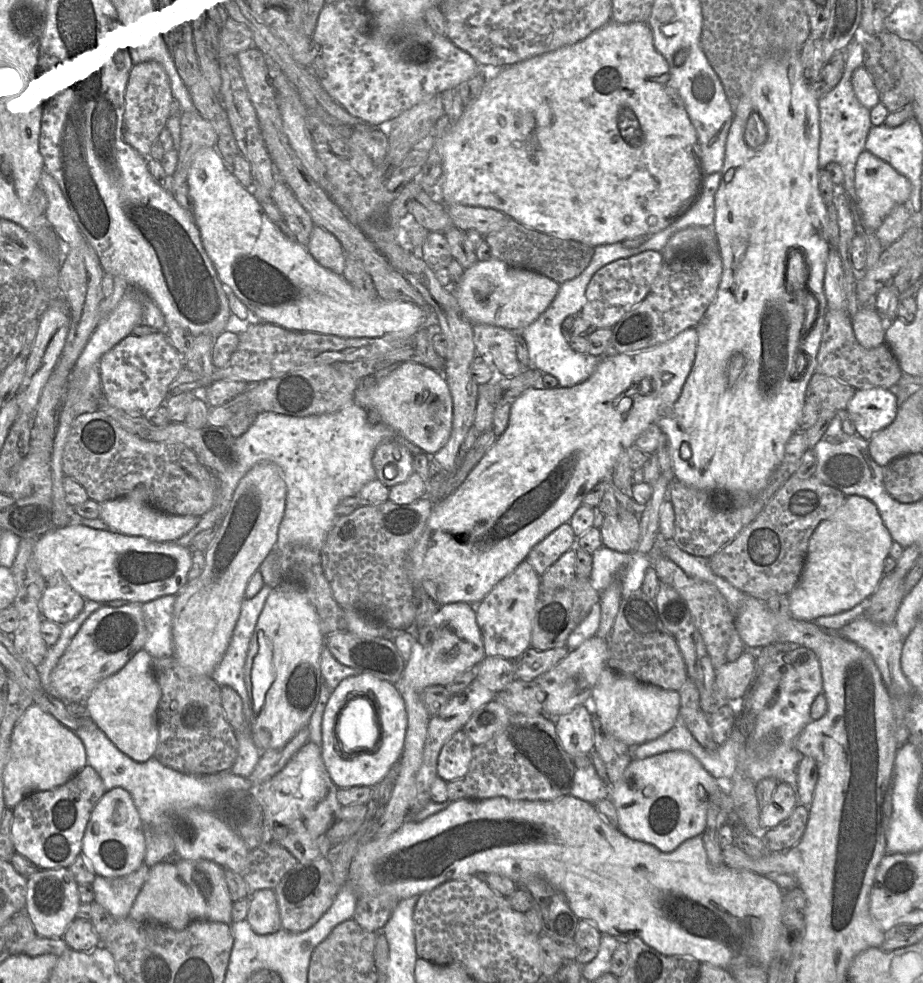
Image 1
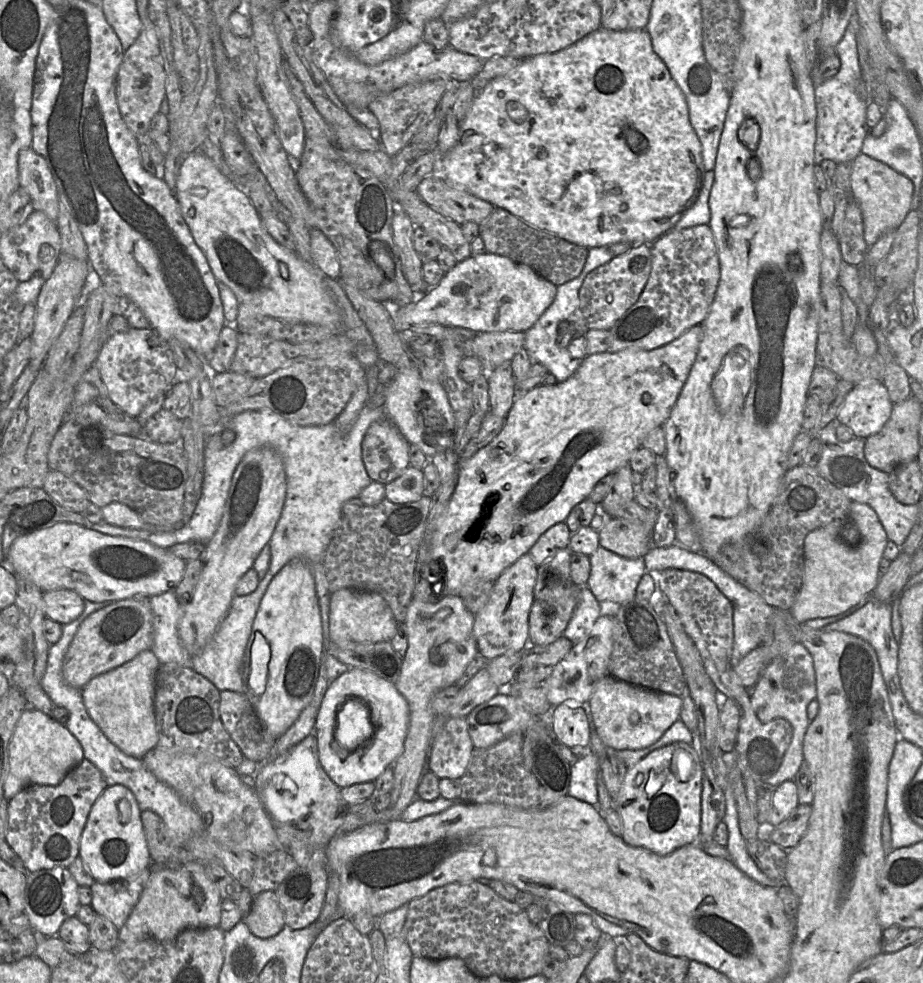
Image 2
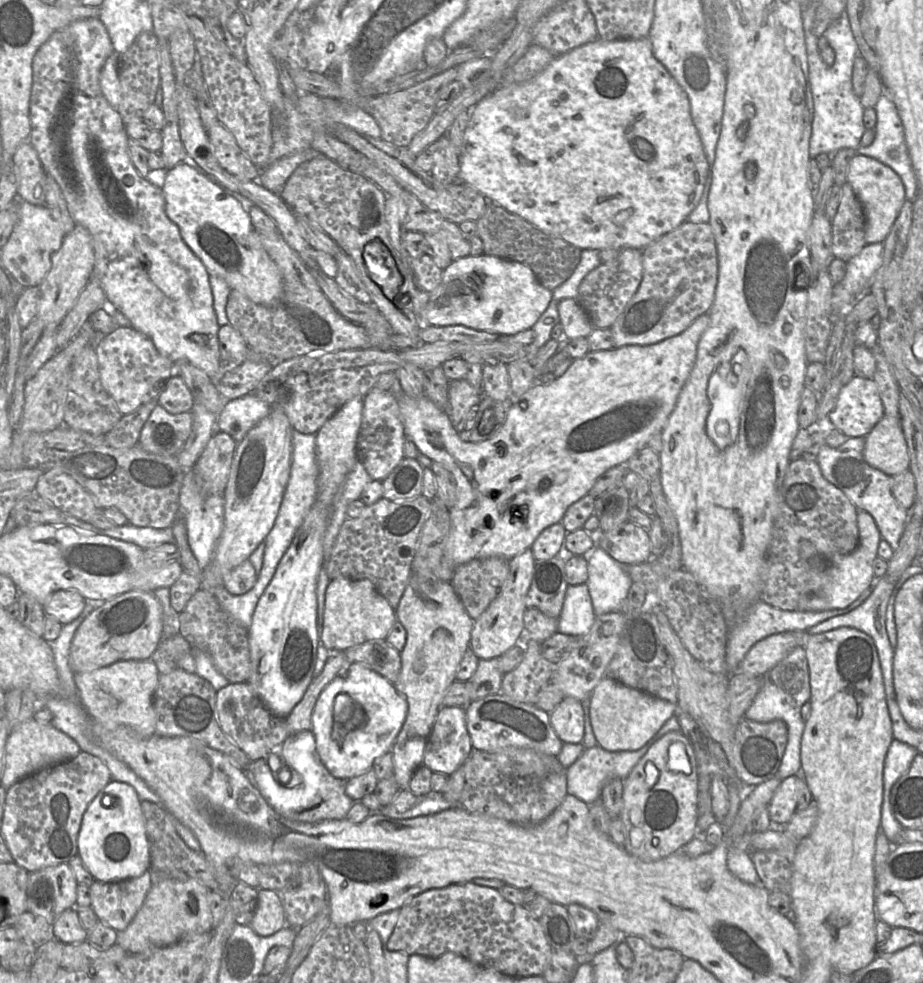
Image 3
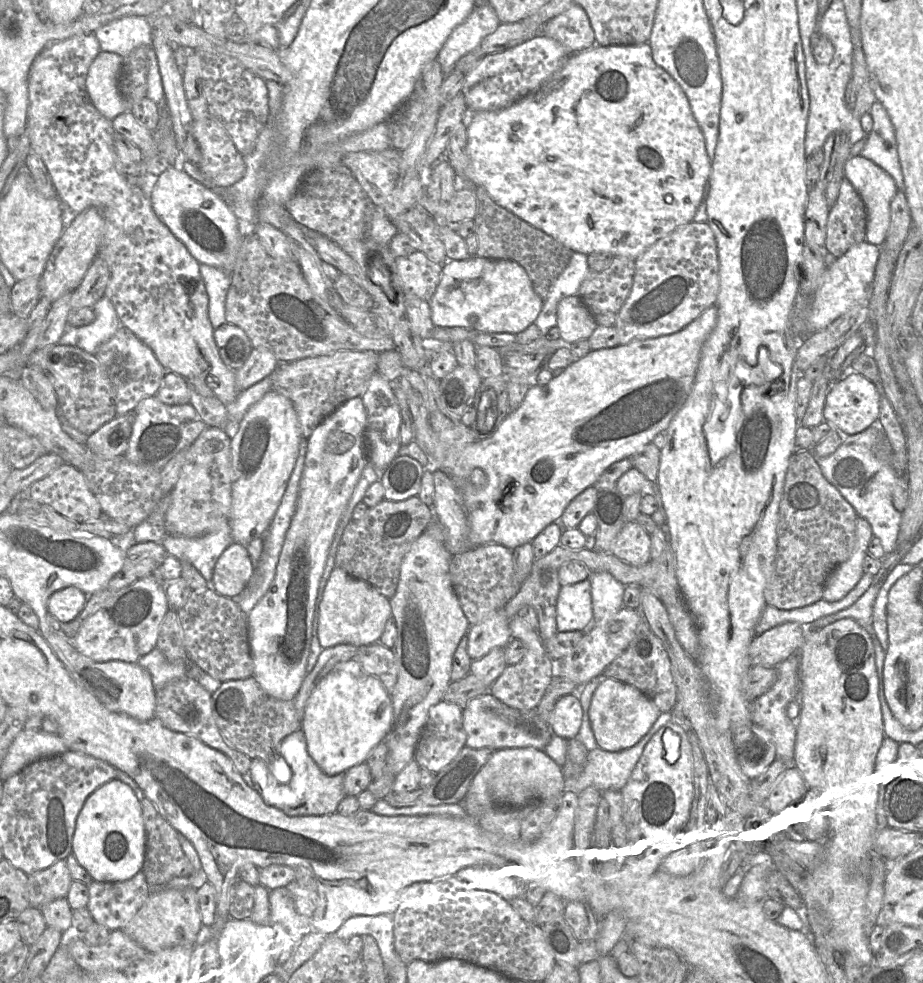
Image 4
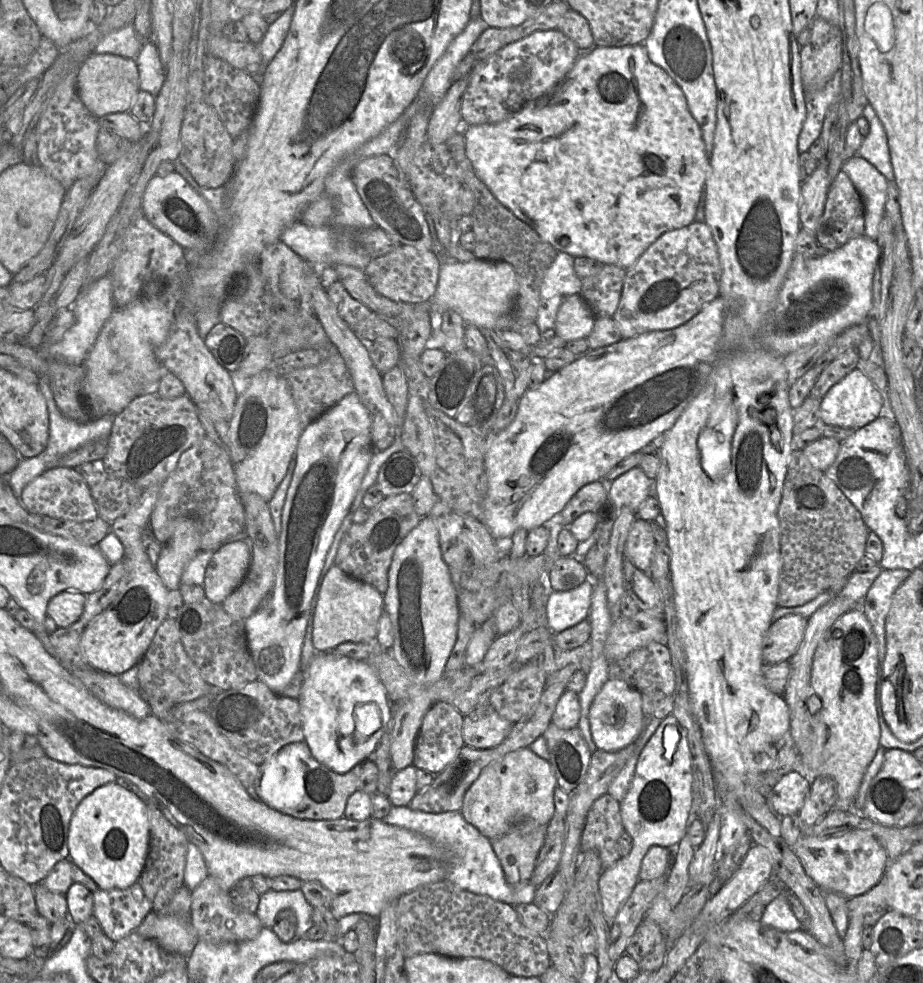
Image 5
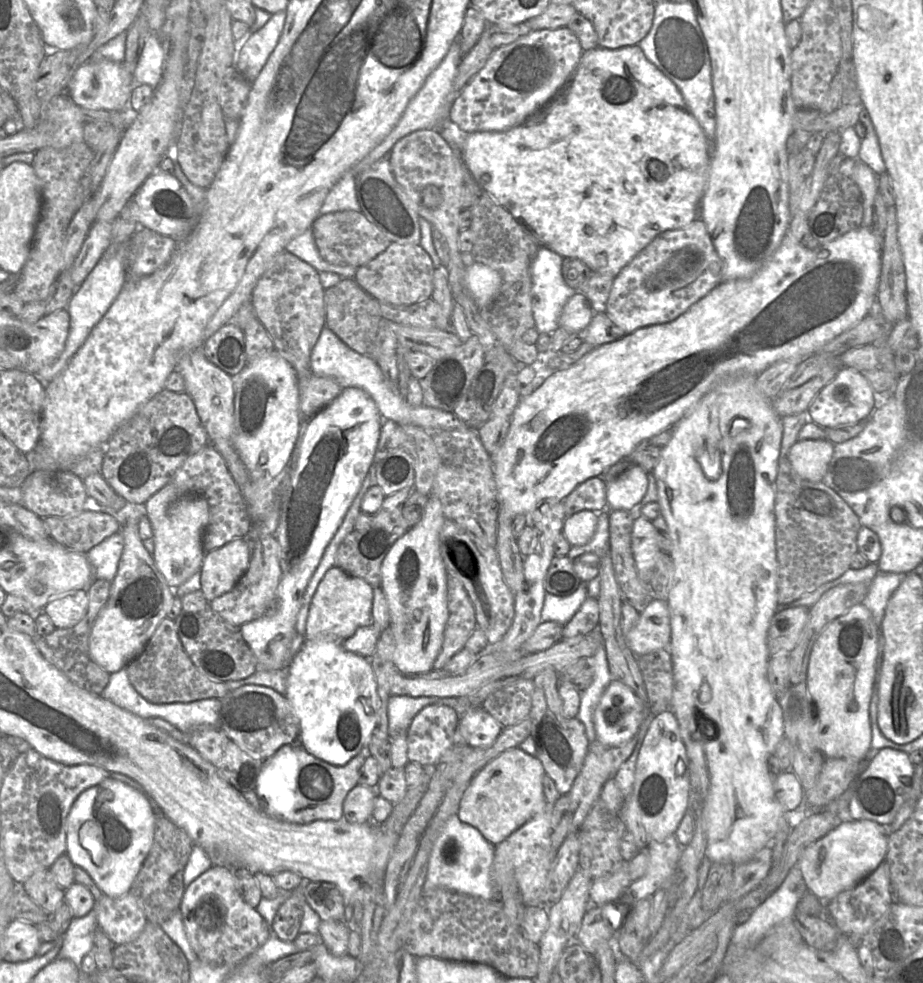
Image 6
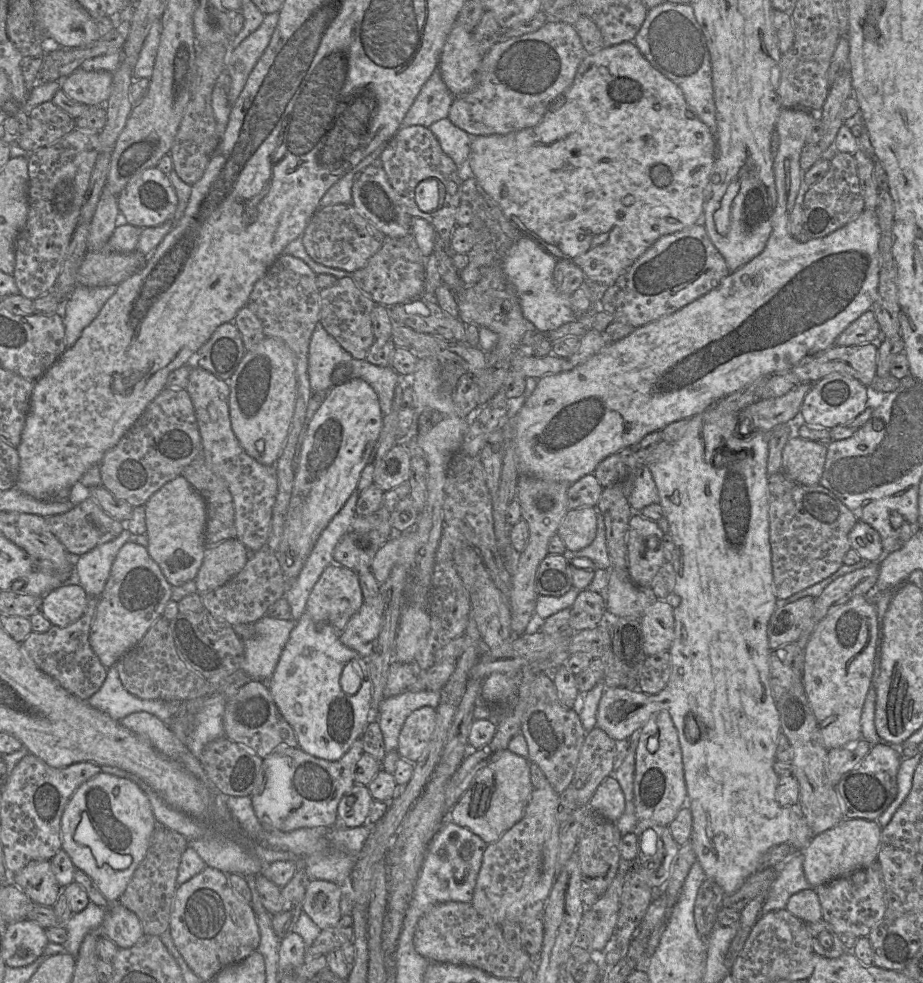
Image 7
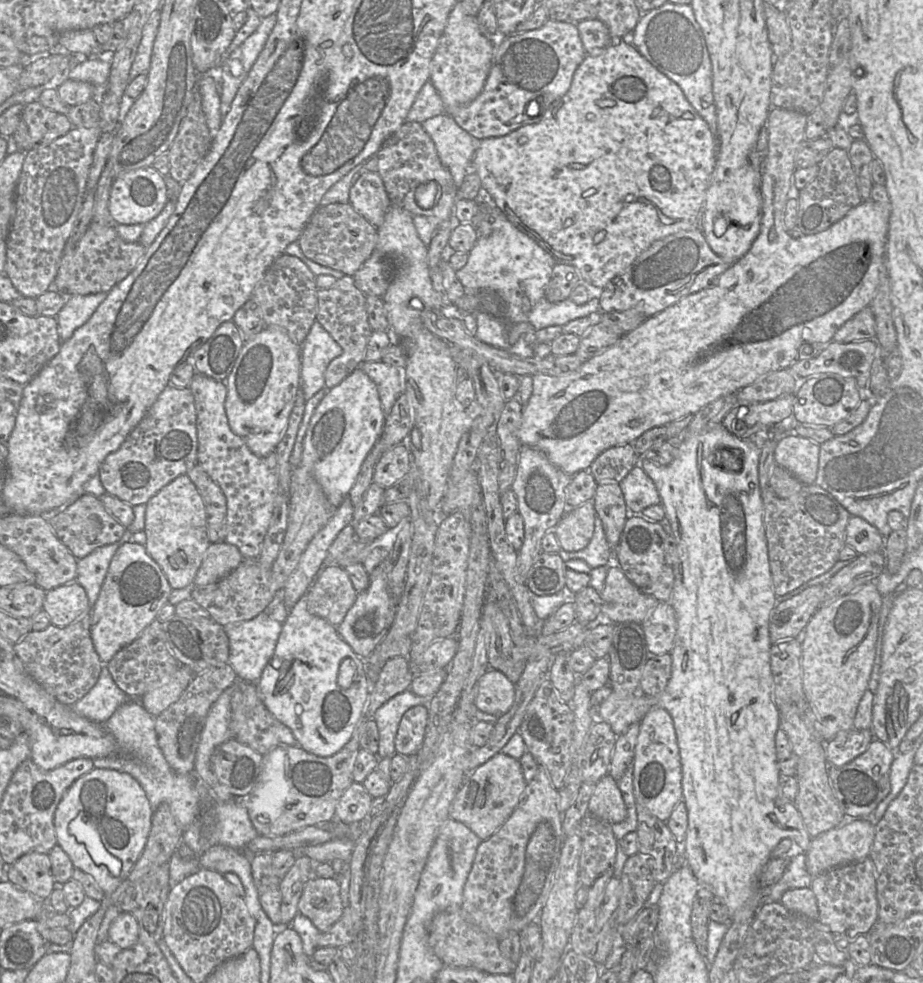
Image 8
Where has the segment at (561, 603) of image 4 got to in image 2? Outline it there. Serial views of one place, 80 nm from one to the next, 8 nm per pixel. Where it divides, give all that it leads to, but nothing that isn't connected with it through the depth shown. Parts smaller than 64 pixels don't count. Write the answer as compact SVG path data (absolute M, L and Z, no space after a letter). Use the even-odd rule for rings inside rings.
M582 586L577 606L563 635L574 644L577 643L591 632L601 615L600 603L588 586Z

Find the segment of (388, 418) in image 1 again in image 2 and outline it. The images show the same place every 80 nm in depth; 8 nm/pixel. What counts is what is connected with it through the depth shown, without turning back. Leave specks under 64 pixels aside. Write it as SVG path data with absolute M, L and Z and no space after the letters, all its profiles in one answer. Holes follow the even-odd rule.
M399 370L386 385L384 403L386 419L393 423L406 440L417 445L428 457L454 446L454 415L441 383L422 378L417 370Z

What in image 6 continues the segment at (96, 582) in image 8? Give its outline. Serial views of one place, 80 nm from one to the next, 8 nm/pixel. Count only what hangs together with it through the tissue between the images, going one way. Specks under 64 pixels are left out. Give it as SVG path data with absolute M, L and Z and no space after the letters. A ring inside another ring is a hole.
M118 531L85 553L93 569L94 579L113 580L123 547L124 539Z

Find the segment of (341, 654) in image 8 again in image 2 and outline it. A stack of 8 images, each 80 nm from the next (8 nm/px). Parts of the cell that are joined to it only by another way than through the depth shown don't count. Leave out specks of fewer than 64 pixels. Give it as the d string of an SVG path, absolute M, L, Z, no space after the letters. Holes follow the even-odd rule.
M350 668L331 681L317 711L313 734L317 739L320 764L330 779L340 788L363 782L374 782L399 755L409 723L409 706L395 684L359 668ZM349 698L361 700L368 709L375 726L376 737L372 745L347 751L336 739L336 715Z

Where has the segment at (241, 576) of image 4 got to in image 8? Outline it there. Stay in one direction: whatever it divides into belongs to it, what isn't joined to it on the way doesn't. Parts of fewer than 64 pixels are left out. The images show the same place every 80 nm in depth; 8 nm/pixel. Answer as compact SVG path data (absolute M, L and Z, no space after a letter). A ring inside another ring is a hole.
M225 541L210 543L194 578L194 585L215 583L230 574L244 560L236 546Z

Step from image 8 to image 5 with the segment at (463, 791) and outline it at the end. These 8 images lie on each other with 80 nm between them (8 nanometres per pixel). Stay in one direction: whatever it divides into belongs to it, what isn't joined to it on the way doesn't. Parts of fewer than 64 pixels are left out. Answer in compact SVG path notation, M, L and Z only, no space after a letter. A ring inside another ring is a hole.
M529 747L509 752L486 766L464 795L460 810L464 819L476 827L488 839L507 833L518 822L527 820L546 827L555 813L554 790L557 780L547 759L535 754Z

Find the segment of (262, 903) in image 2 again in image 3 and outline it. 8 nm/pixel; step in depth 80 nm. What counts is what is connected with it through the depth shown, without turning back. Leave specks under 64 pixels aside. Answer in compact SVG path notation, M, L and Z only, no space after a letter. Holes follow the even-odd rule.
M258 889L251 928L260 936L270 936L286 926L286 915L278 891Z

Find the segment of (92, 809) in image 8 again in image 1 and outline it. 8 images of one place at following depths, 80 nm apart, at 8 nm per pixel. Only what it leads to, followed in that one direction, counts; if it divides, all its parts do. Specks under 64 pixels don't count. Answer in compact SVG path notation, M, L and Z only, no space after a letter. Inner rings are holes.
M121 787L105 791L94 806L88 821L81 854L96 875L118 877L127 875L144 863L145 829L130 793Z

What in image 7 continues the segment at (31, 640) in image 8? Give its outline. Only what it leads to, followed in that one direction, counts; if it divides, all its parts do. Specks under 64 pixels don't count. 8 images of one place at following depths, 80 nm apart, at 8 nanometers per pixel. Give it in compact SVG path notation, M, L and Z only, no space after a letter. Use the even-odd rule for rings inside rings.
M89 597L84 614L67 627L52 625L43 633L31 632L22 642L28 657L45 674L57 681L65 690L80 700L87 701L103 685L107 668L94 653L89 634L99 597Z

